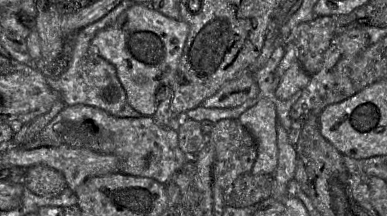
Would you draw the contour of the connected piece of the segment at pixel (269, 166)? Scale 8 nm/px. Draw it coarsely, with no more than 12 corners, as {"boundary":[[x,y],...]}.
{"boundary":[[262,99],[238,121],[257,144],[253,174],[278,164],[277,111]]}

